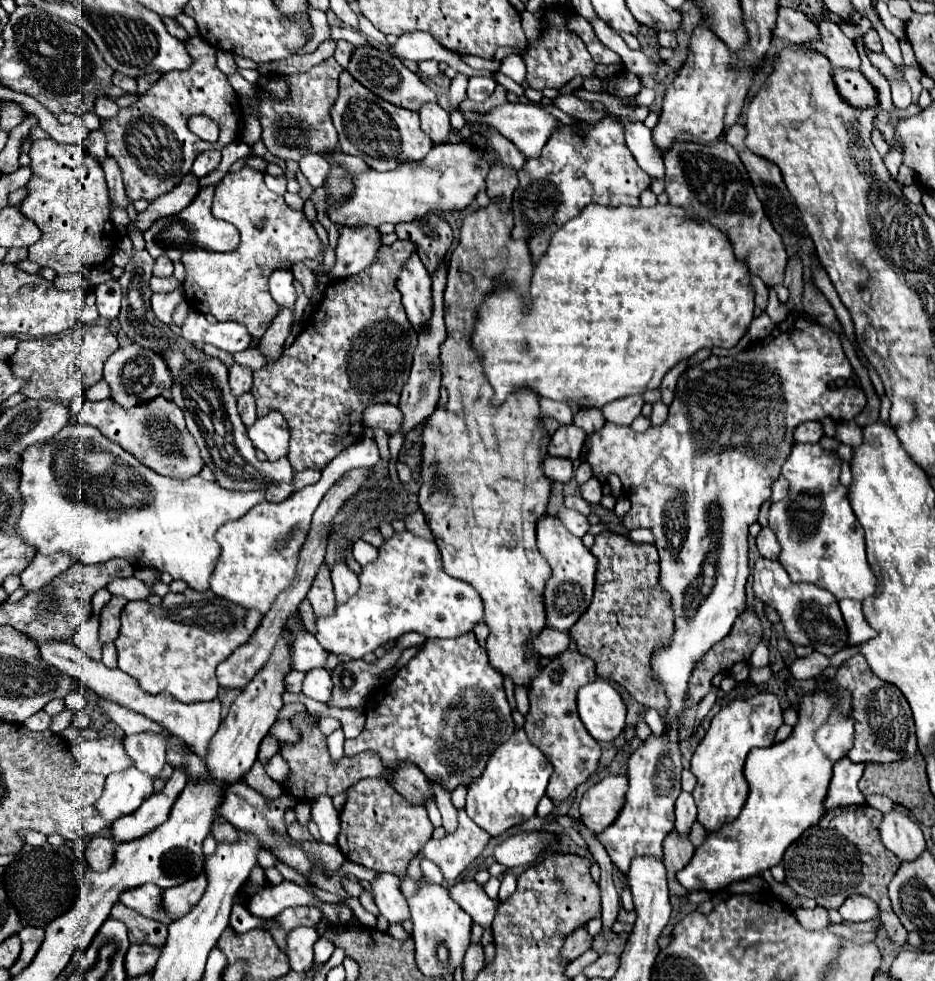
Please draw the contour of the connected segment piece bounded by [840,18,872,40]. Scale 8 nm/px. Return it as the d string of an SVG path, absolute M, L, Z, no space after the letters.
M861 19L859 24L851 25L848 23L841 23L840 28L843 33L849 37L851 40L857 40L865 35L865 33L872 28L871 22L867 19Z

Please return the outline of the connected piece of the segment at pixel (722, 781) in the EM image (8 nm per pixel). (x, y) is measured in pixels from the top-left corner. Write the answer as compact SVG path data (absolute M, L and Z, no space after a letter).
M743 693L743 699L731 701L711 719L711 727L691 759L691 773L697 777L697 785L693 789L693 799L699 807L697 821L705 827L707 833L717 831L721 825L733 821L739 815L749 793L749 785L743 775L745 757L753 747L773 745L775 731L783 723L781 709L767 709L765 705L757 705L755 697L747 695L749 693Z

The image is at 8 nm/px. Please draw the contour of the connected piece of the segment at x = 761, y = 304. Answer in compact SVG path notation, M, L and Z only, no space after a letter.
M751 277L751 281L753 281L753 287L755 287L755 303L761 311L765 311L767 309L767 299L769 299L769 289L759 277Z

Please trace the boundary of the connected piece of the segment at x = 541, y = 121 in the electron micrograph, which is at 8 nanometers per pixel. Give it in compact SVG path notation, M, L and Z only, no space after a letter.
M503 103L499 105L495 111L489 111L487 115L475 115L475 111L461 111L465 121L471 121L471 127L463 125L457 131L457 137L461 141L467 139L467 135L471 135L471 131L479 131L479 127L491 127L497 129L503 137L507 137L509 141L515 143L515 147L519 147L519 151L525 155L525 159L533 159L541 155L543 145L547 143L549 135L557 129L559 121L555 117L551 117L545 109L537 107L537 105L523 105L523 103Z

